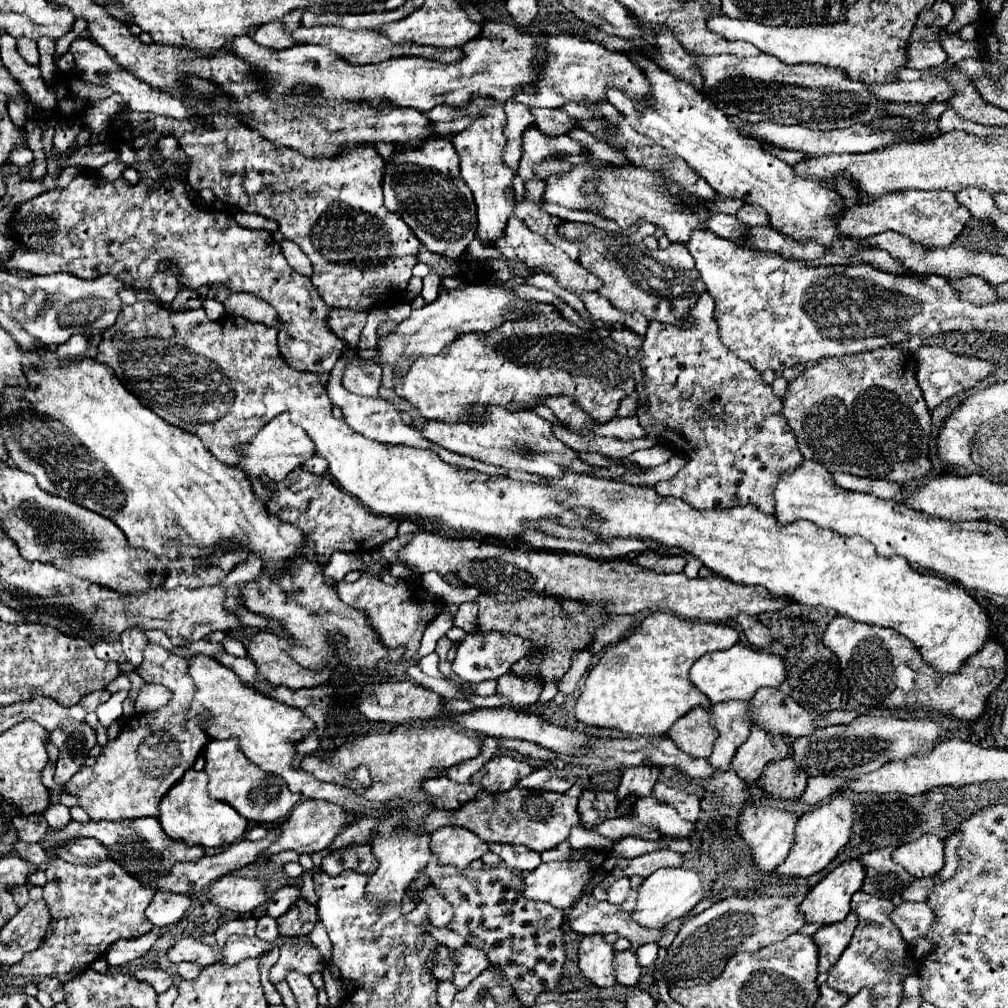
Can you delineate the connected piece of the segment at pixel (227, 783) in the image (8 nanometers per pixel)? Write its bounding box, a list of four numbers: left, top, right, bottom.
[205,739,301,823]

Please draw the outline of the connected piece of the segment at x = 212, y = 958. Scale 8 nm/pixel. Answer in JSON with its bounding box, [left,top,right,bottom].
[167,937,223,967]

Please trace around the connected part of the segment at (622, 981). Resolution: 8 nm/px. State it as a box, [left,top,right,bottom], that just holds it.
[615,951,641,987]

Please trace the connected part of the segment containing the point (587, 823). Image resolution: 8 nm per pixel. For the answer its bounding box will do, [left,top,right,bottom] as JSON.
[579,789,631,829]

